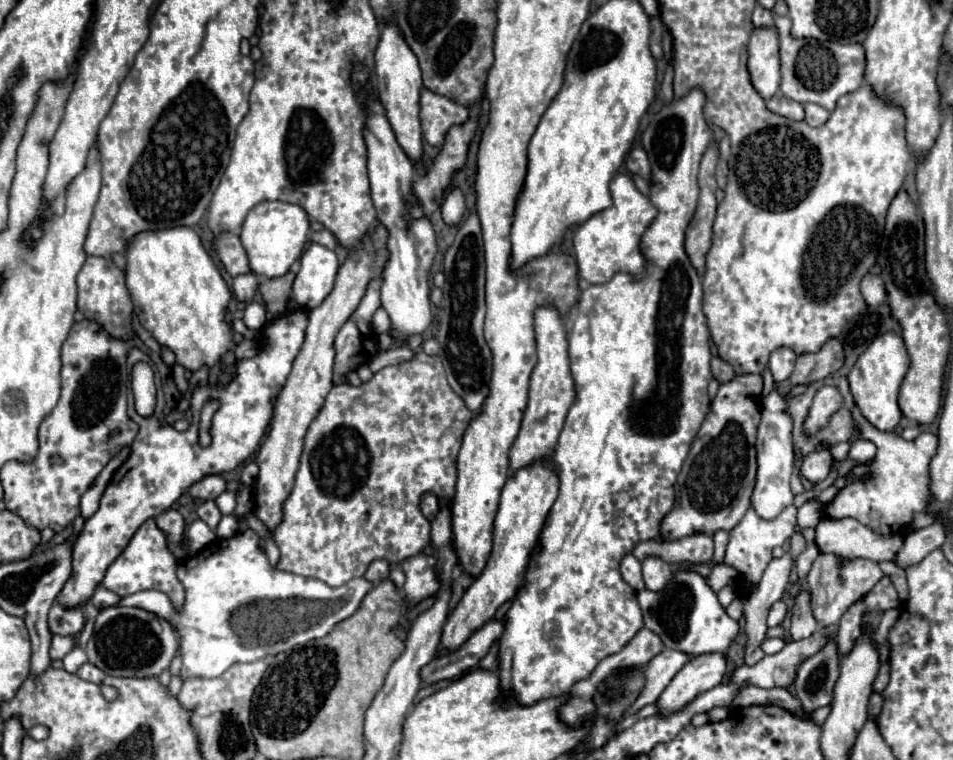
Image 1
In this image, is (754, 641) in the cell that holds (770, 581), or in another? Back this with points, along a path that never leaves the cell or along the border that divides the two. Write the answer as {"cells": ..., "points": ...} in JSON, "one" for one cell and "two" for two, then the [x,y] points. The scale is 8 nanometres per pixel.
{"cells":"one","points":[[762,604]]}

